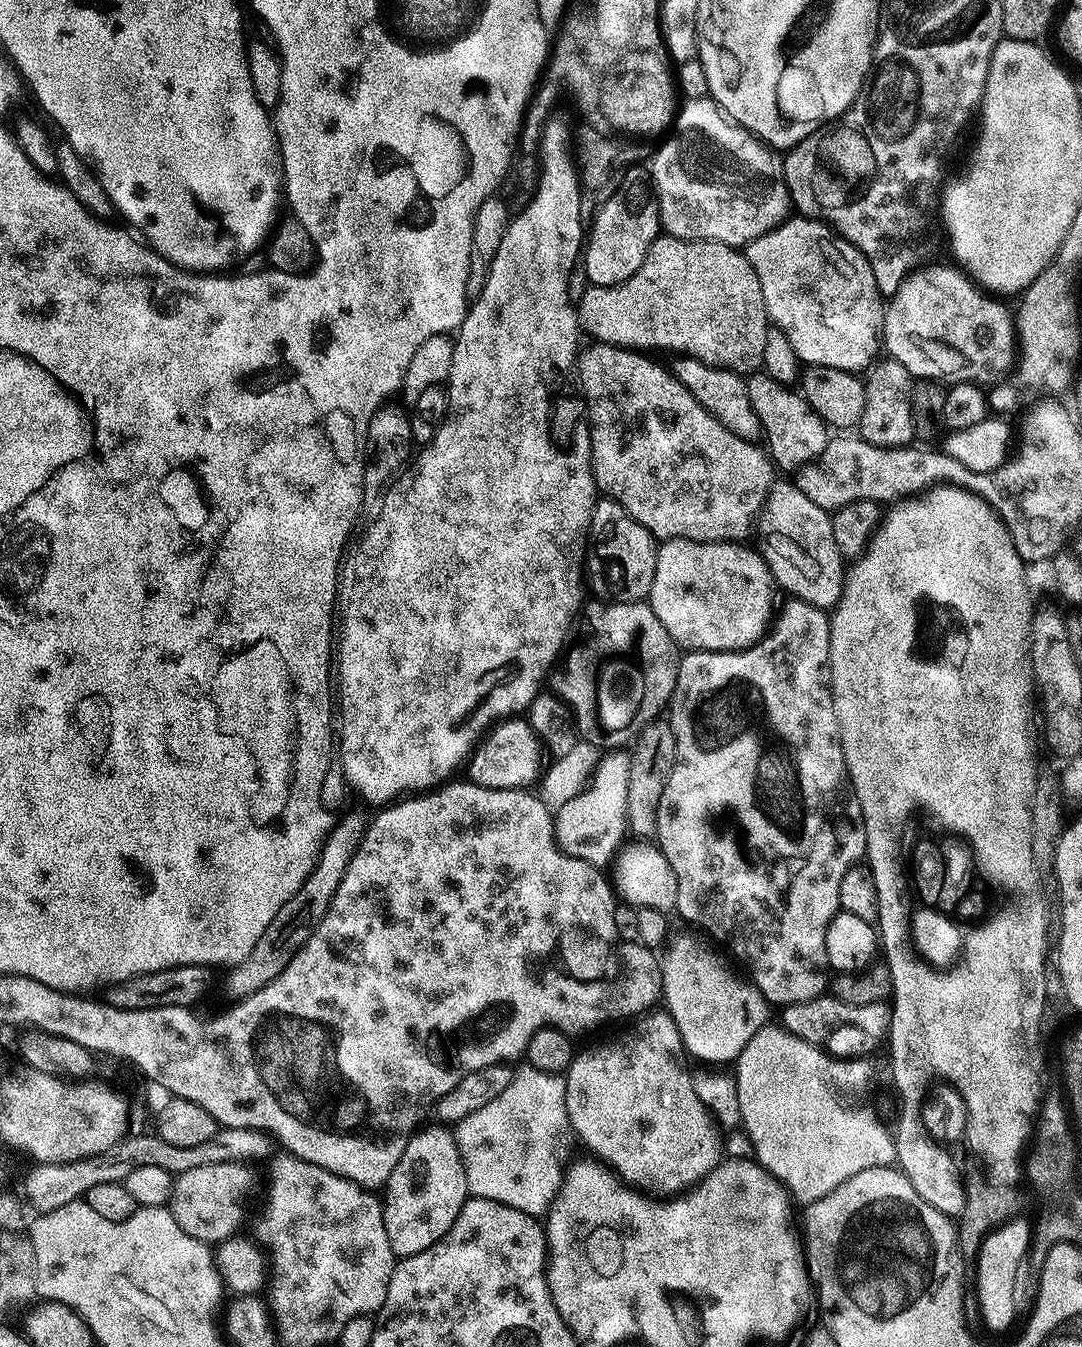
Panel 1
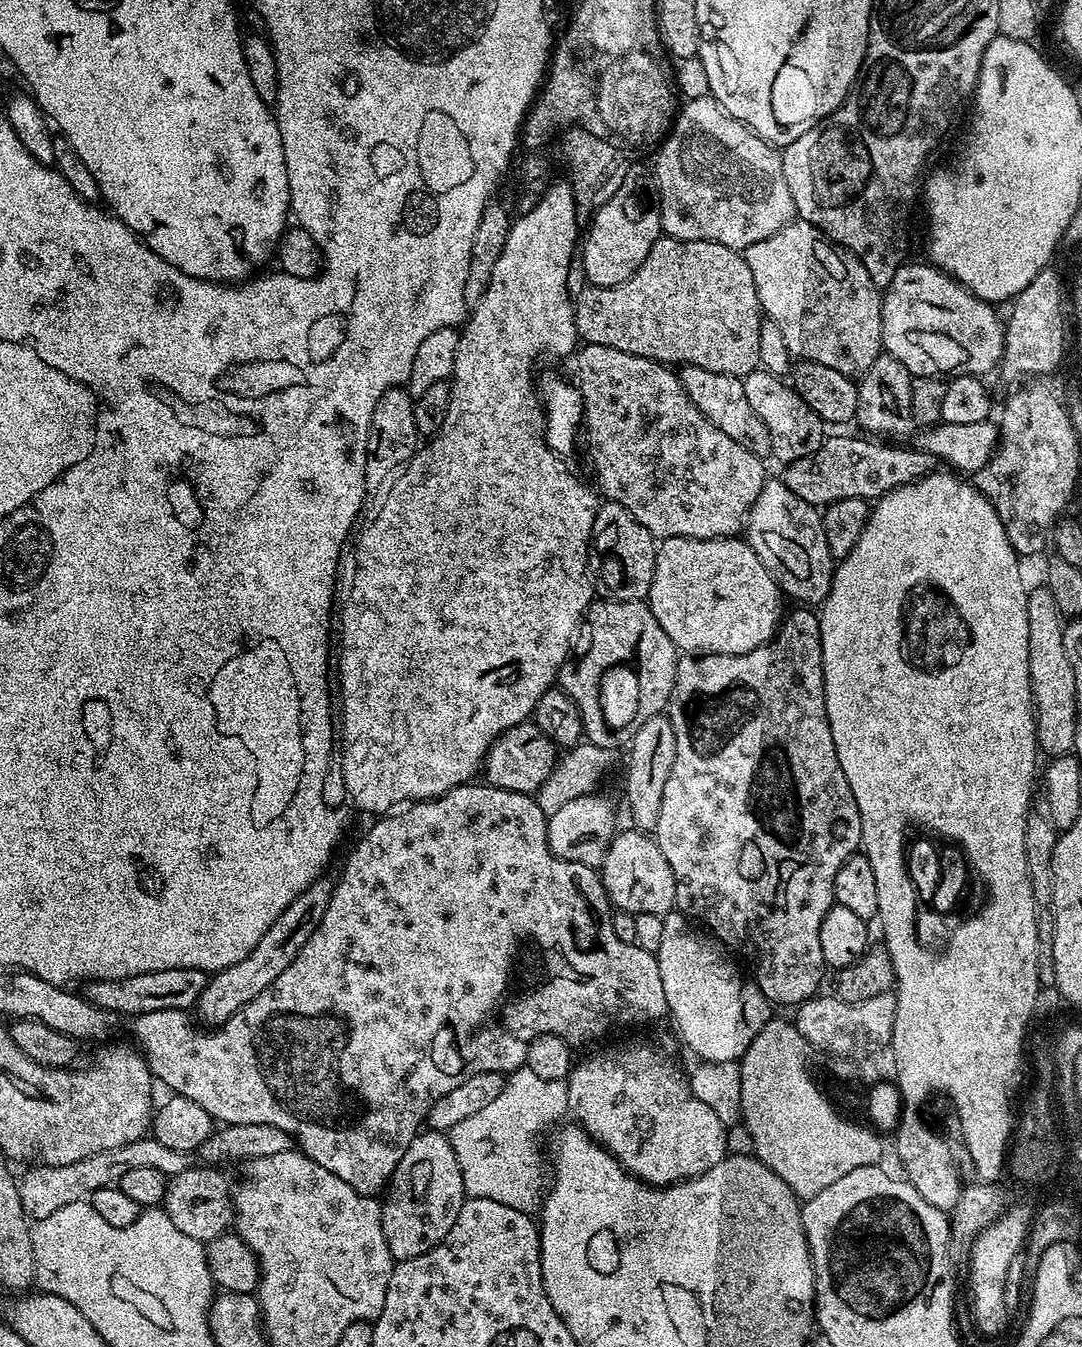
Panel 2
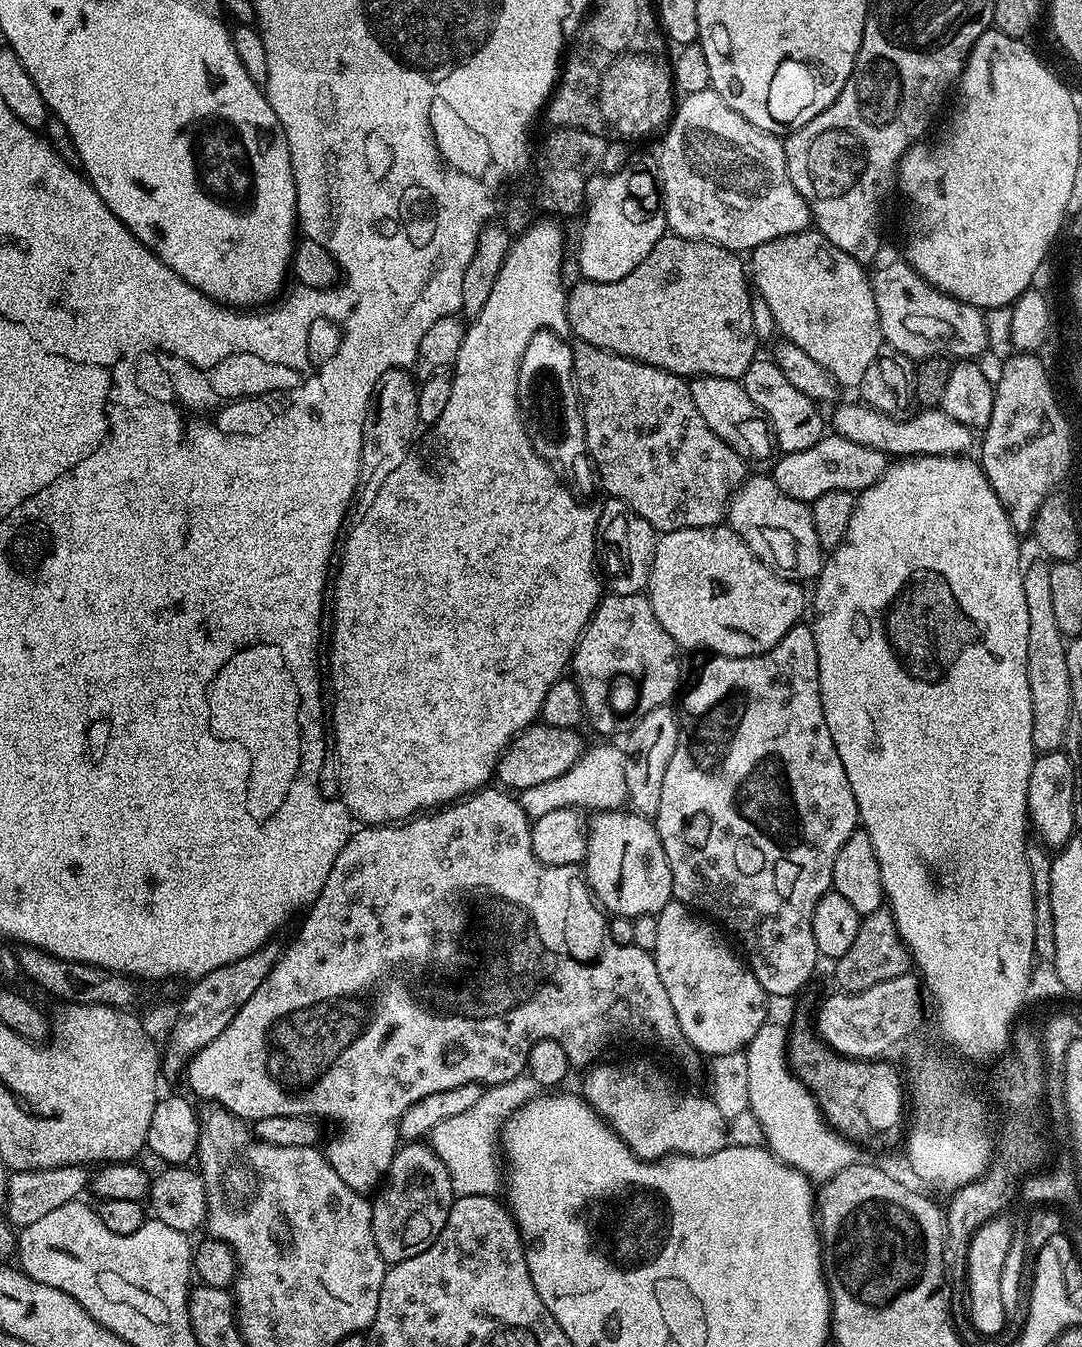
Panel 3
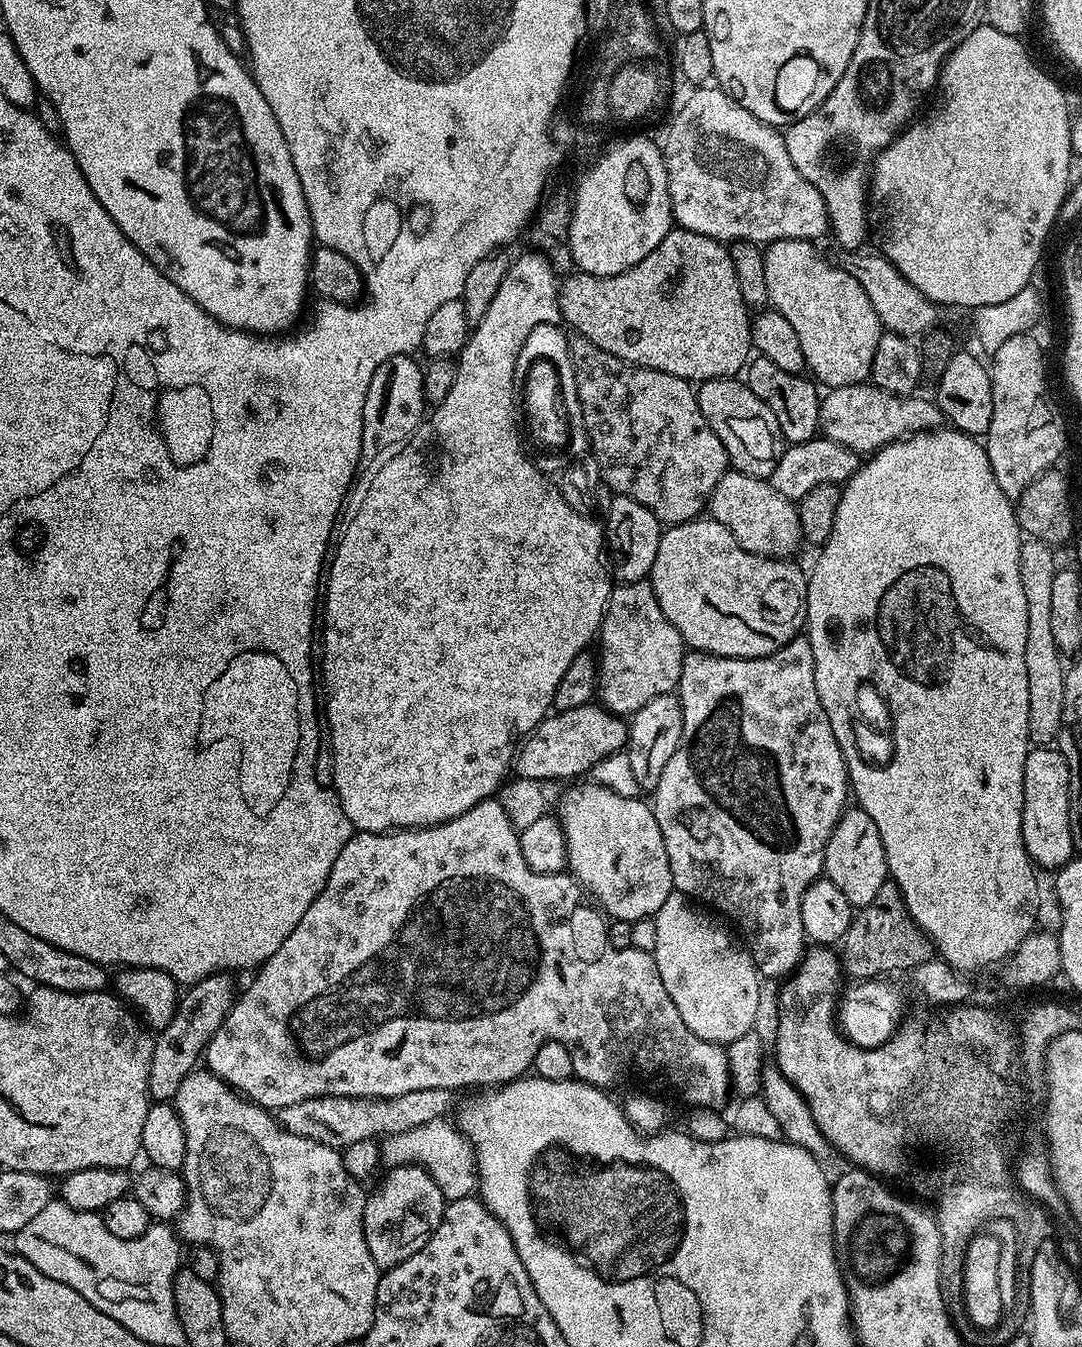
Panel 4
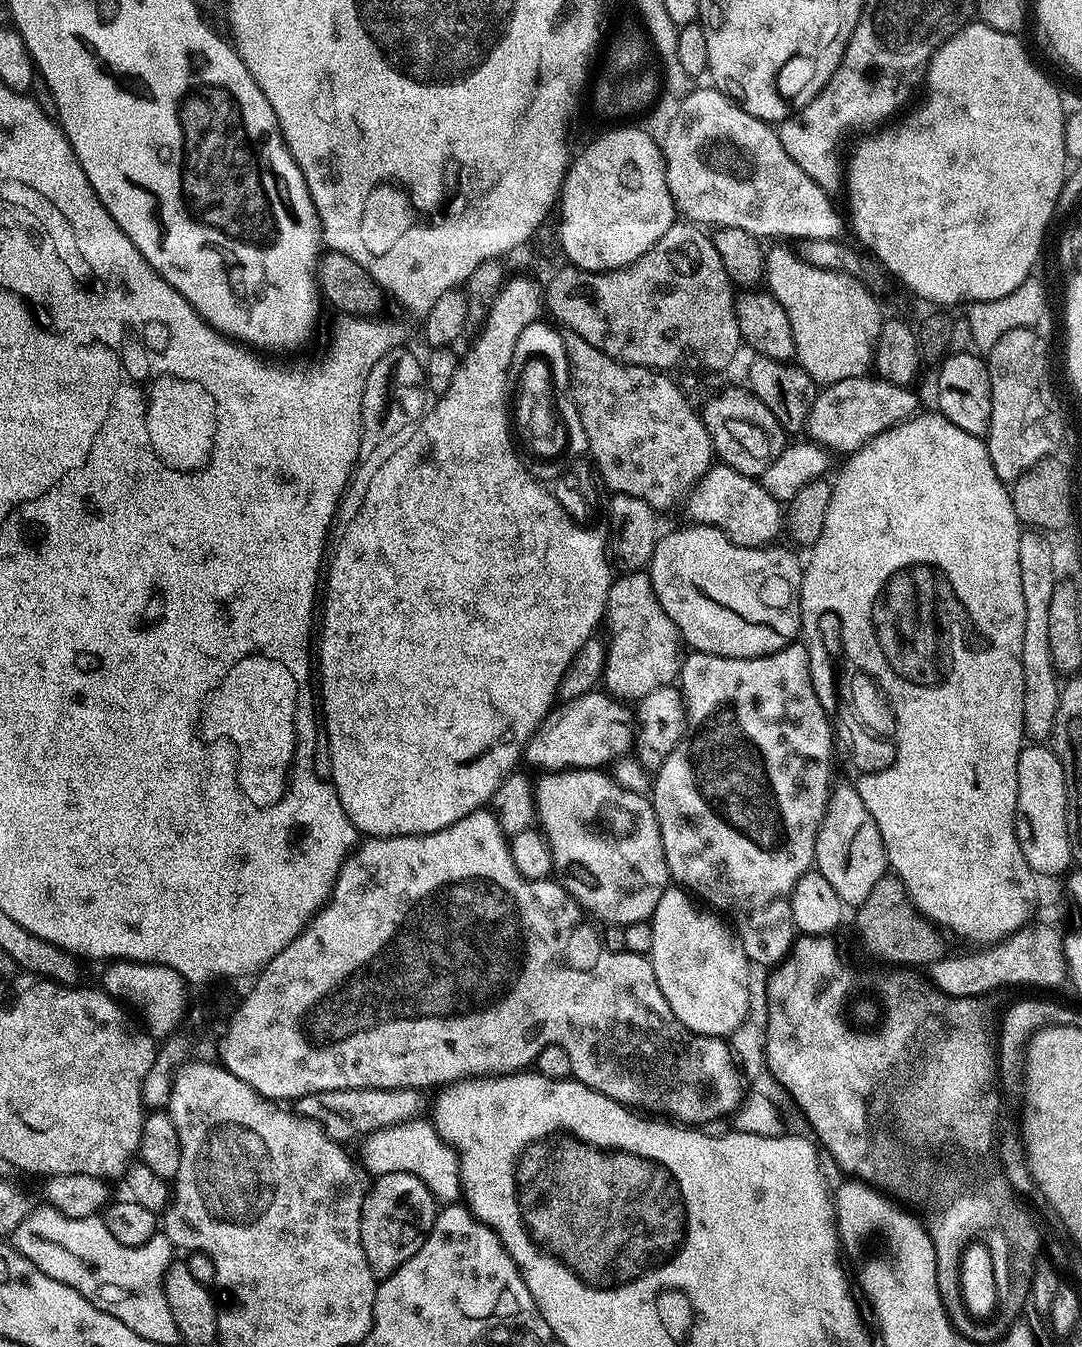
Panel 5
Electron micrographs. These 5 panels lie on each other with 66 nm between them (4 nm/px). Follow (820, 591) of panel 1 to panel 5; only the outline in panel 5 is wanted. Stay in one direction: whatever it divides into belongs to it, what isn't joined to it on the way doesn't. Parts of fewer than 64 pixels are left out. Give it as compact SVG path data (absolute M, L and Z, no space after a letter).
M713 466L692 488L686 503L692 507L692 520L698 524L709 524L712 528L721 528L728 534L729 540L734 544L741 544L747 548L759 548L773 543L772 540L782 532L782 504L775 500L766 489L762 487L759 479L744 476L738 470L727 466Z

